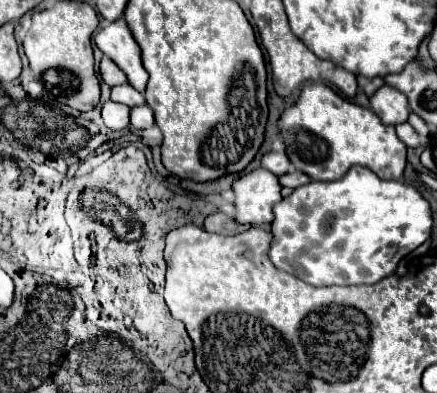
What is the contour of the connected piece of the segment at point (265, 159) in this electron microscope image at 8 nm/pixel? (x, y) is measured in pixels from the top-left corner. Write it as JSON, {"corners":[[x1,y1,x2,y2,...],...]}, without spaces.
{"corners":[[268,152,262,156,262,166,266,170,270,170,272,174,280,176,280,174,286,174,290,170,290,162,288,162,288,156,284,152]]}

